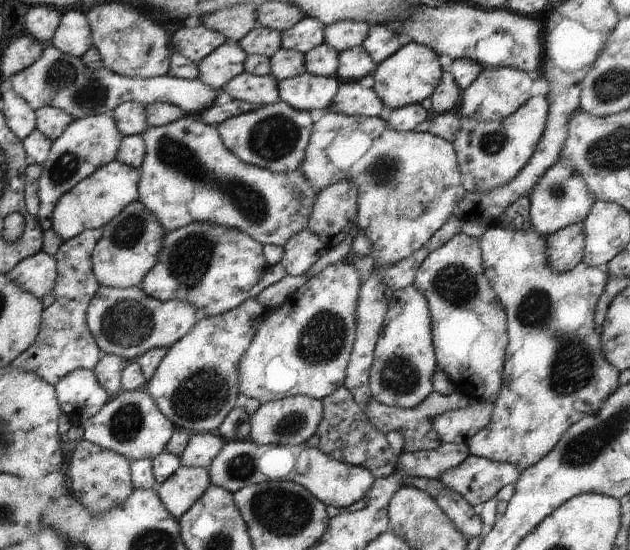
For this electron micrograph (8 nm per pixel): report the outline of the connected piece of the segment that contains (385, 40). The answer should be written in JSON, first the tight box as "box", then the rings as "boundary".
{"box":[362,24,410,65],"boundary":[[[377,24],[370,26],[368,37],[366,37],[362,46],[374,60],[374,63],[378,65],[385,59],[392,57],[396,51],[410,42],[410,37],[396,35],[392,29]]]}

